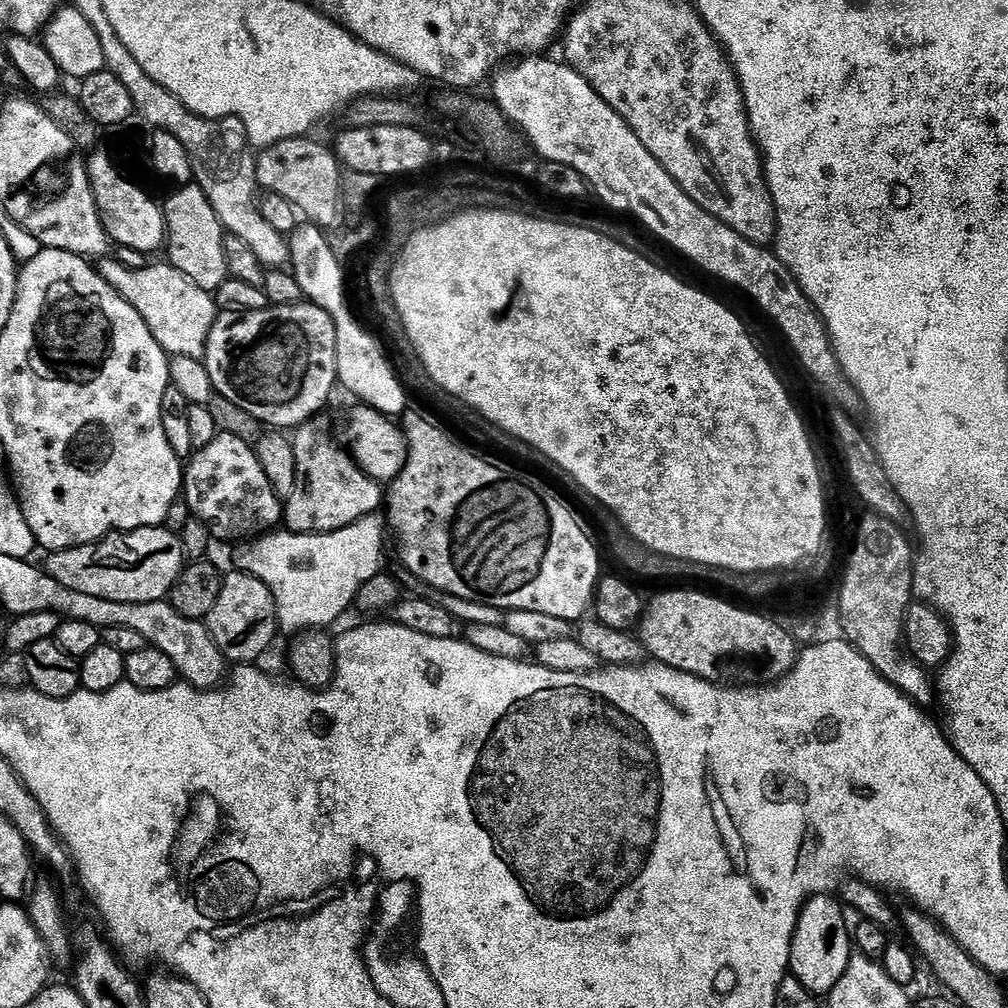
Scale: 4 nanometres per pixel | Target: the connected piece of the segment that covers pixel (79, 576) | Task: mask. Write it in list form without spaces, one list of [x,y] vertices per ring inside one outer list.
[[[165,526],[136,528],[132,532],[109,534],[97,543],[84,544],[81,548],[64,548],[61,552],[51,553],[47,558],[47,571],[51,572],[58,582],[62,582],[62,586],[70,586],[70,590],[78,590],[82,594],[94,594],[94,598],[131,604],[165,599],[173,591],[186,564],[181,537]]]

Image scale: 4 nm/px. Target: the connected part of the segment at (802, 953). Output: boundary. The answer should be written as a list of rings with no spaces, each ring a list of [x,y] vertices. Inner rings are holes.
[[[831,895],[814,896],[800,911],[796,929],[792,935],[792,958],[790,972],[806,986],[806,990],[817,994],[827,994],[846,974],[848,963],[854,955],[854,936],[844,917],[845,909],[839,899]],[[841,908],[841,909],[840,909]],[[844,911],[844,912],[843,912]]]

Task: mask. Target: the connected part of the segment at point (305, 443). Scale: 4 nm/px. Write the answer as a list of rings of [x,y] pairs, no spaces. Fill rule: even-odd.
[[[301,426],[295,429],[291,442],[296,463],[296,481],[294,490],[287,496],[282,508],[282,520],[287,531],[300,532],[303,536],[317,536],[319,532],[345,528],[364,516],[381,511],[381,485],[357,467],[342,448],[340,450],[332,444],[326,433],[315,432],[312,426]]]

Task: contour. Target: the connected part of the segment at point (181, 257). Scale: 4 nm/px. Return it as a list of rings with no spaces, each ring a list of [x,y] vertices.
[[[195,182],[191,184],[185,184],[183,186],[177,187],[175,191],[176,193],[174,193],[168,201],[163,201],[162,204],[164,210],[164,226],[166,229],[166,253],[168,252],[168,256],[166,256],[167,263],[173,264],[173,266],[175,266],[179,272],[186,274],[186,278],[193,280],[193,282],[197,284],[197,286],[199,286],[202,290],[206,290],[207,292],[215,294],[218,290],[218,286],[222,286],[222,282],[229,279],[230,276],[227,268],[226,254],[223,252],[223,240],[225,235],[224,226],[220,223],[218,214],[214,214],[214,206],[210,206],[210,202],[206,198],[206,194],[200,188],[199,184]]]

